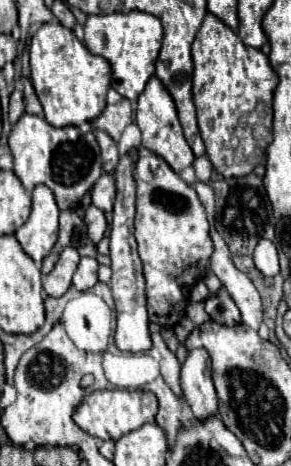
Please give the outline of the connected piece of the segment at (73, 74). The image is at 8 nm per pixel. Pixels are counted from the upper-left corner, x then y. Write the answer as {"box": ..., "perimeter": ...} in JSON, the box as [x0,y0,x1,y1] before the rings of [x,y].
{"box":[29,23,111,127],"perimeter":[[[45,23],[31,37],[29,45],[31,55],[31,83],[43,105],[45,119],[53,127],[81,125],[93,121],[105,109],[105,95],[111,81],[109,63],[93,55],[85,45],[75,37],[75,33],[61,23]]]}

